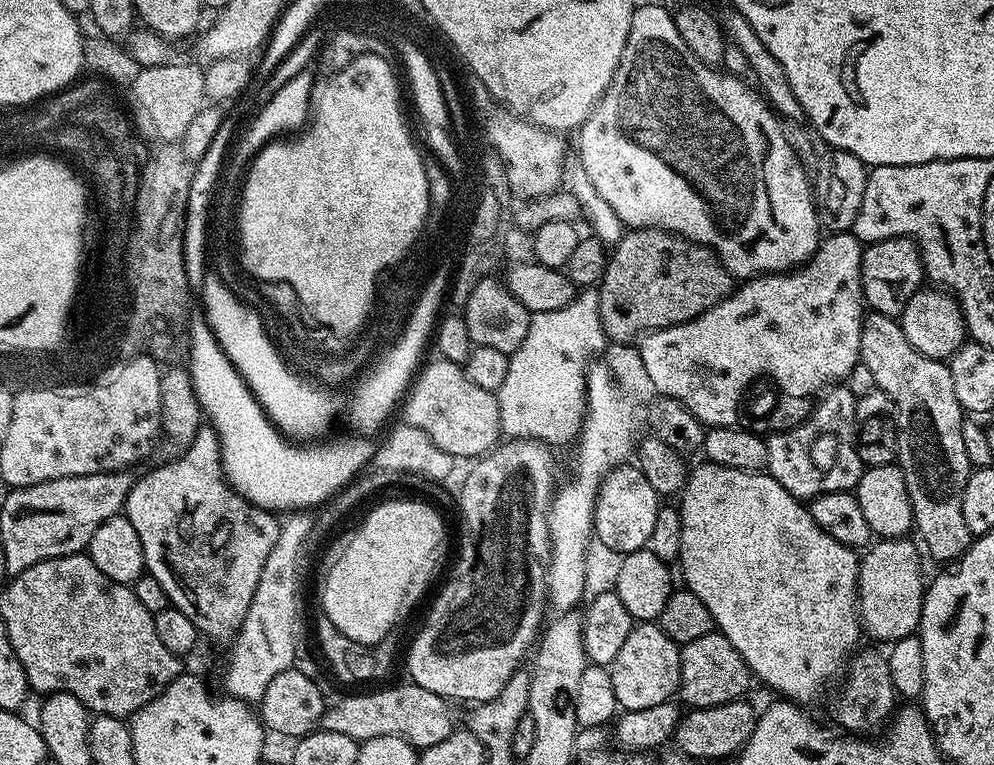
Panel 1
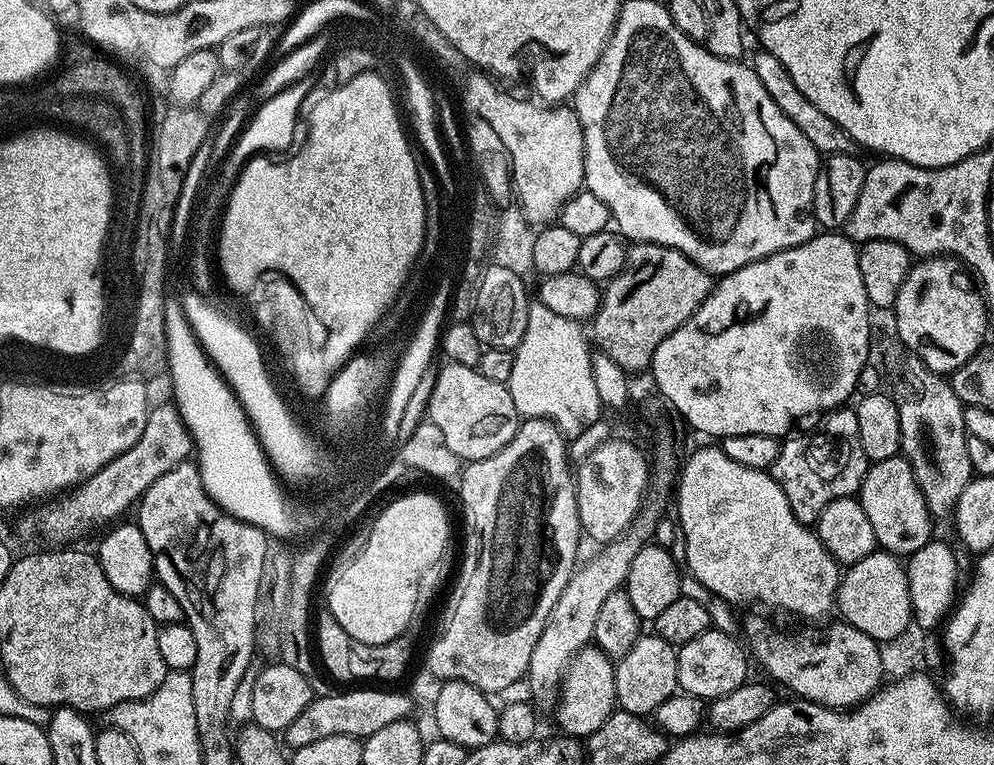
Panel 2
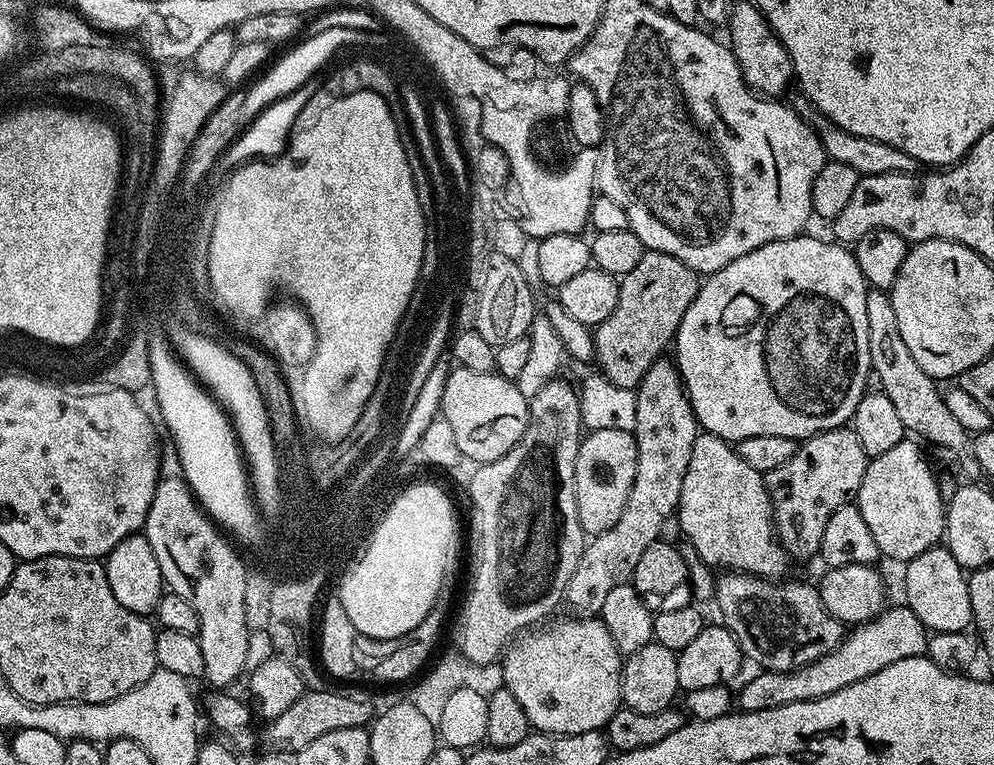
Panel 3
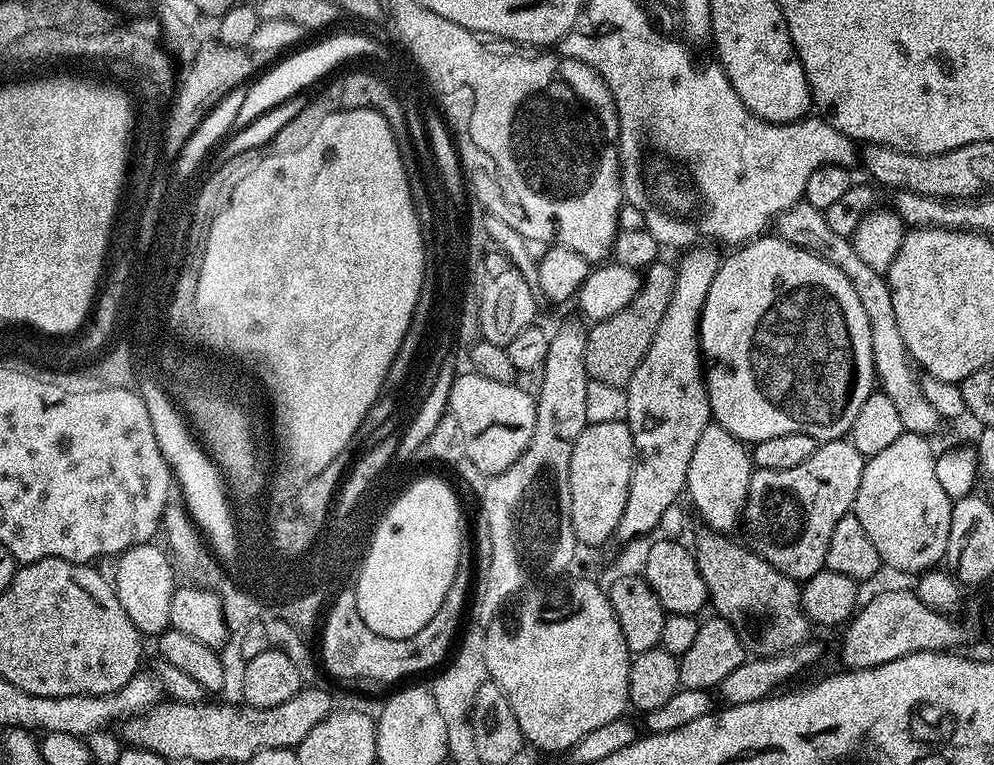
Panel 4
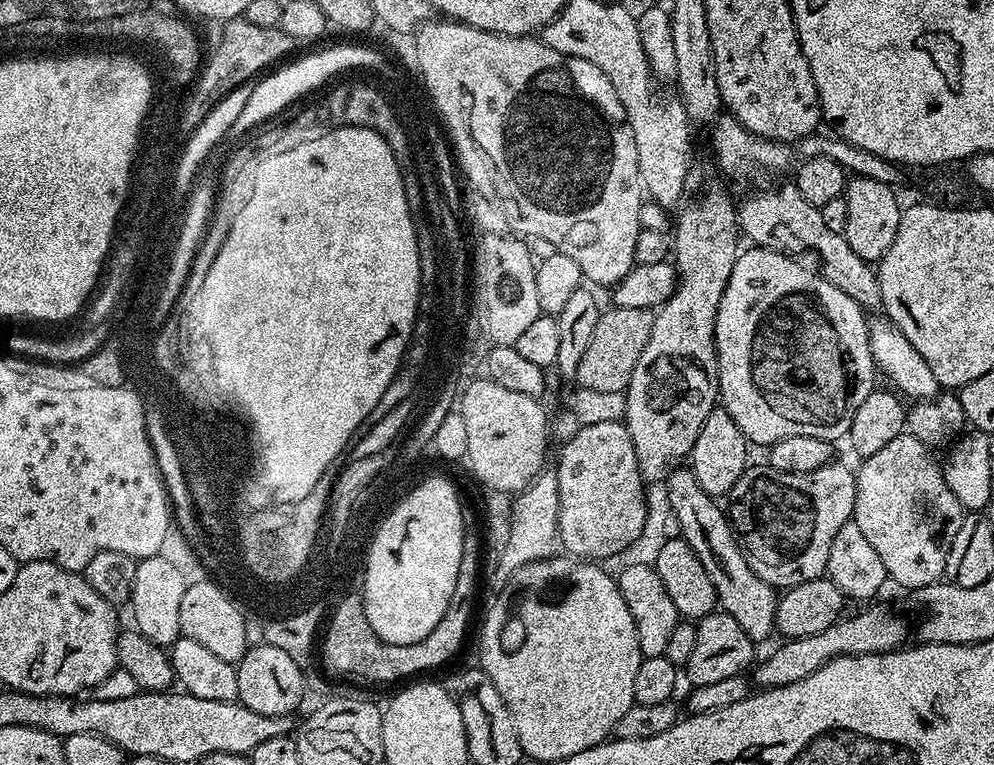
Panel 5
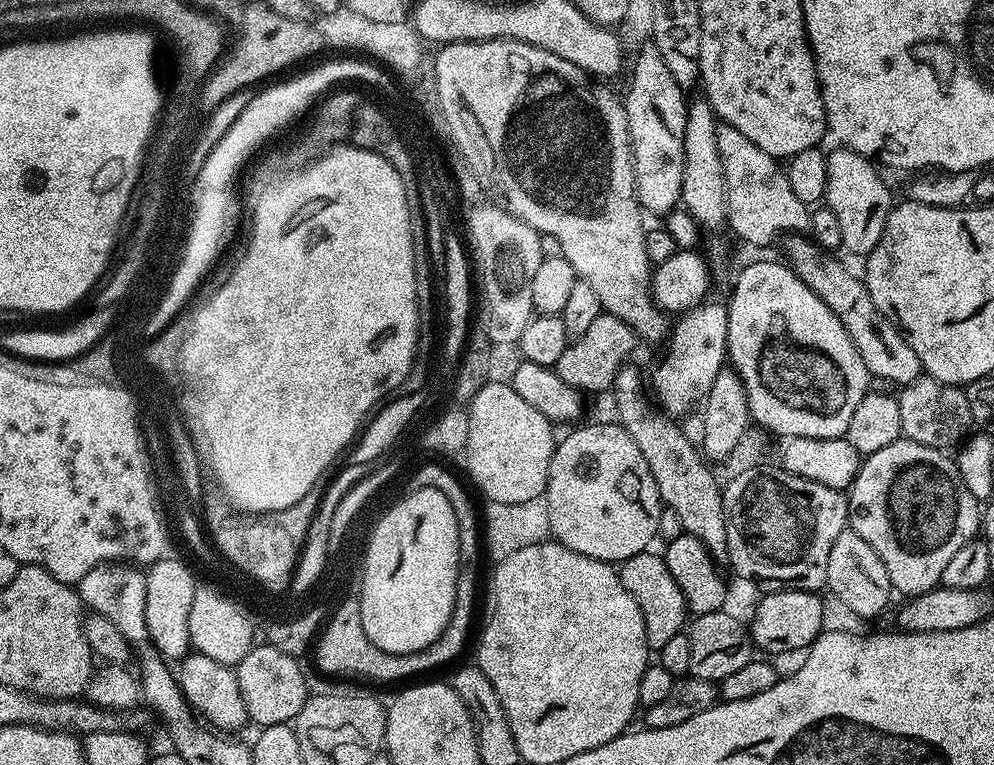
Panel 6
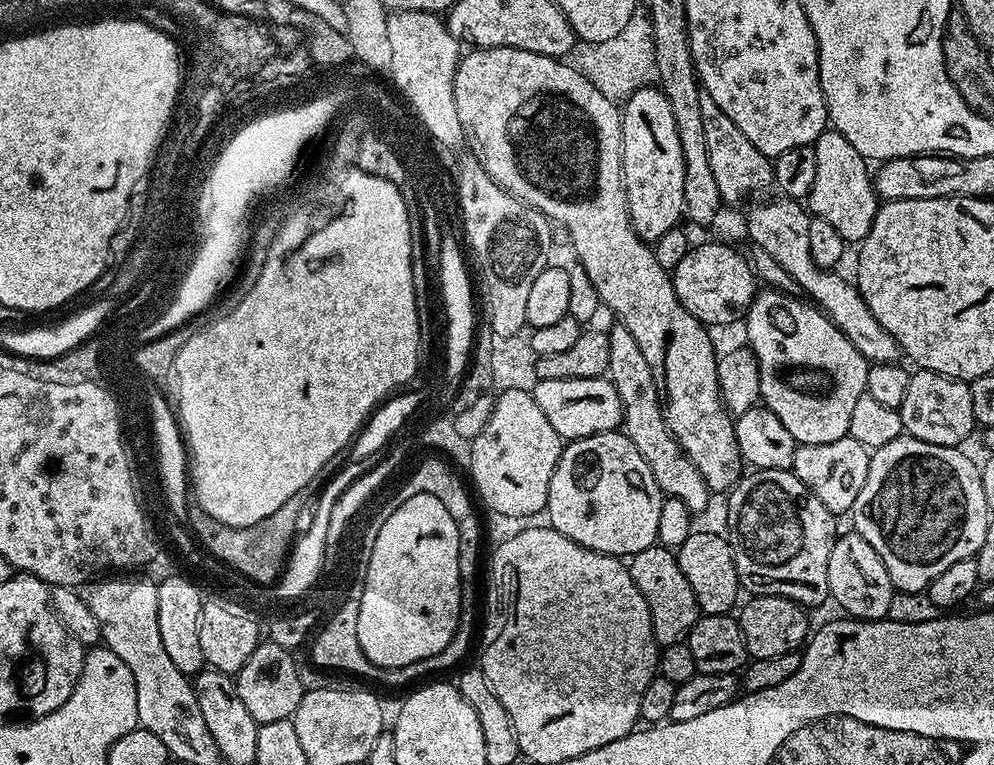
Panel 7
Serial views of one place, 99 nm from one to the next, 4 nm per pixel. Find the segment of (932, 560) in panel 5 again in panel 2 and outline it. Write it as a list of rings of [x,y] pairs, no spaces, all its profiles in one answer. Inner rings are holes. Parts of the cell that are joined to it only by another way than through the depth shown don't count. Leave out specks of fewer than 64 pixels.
[[[902,455],[875,461],[860,483],[858,499],[862,510],[866,510],[866,518],[870,518],[876,543],[883,551],[907,558],[933,539],[933,521],[924,504],[922,490],[915,481],[910,462]]]

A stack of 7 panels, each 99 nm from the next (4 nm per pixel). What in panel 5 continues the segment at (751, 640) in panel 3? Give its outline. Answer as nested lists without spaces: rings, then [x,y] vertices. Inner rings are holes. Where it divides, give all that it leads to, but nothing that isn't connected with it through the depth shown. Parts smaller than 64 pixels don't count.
[[[681,466],[668,473],[666,485],[669,490],[669,502],[672,512],[678,516],[681,526],[680,535],[698,554],[698,562],[706,566],[706,574],[710,574],[710,582],[714,582],[716,599],[719,607],[746,630],[746,634],[754,642],[764,640],[773,635],[776,623],[777,589],[772,588],[746,562],[740,544],[732,533],[732,525],[728,522],[727,511],[720,508],[717,501],[702,486],[698,486],[698,478],[694,478],[691,467]]]

